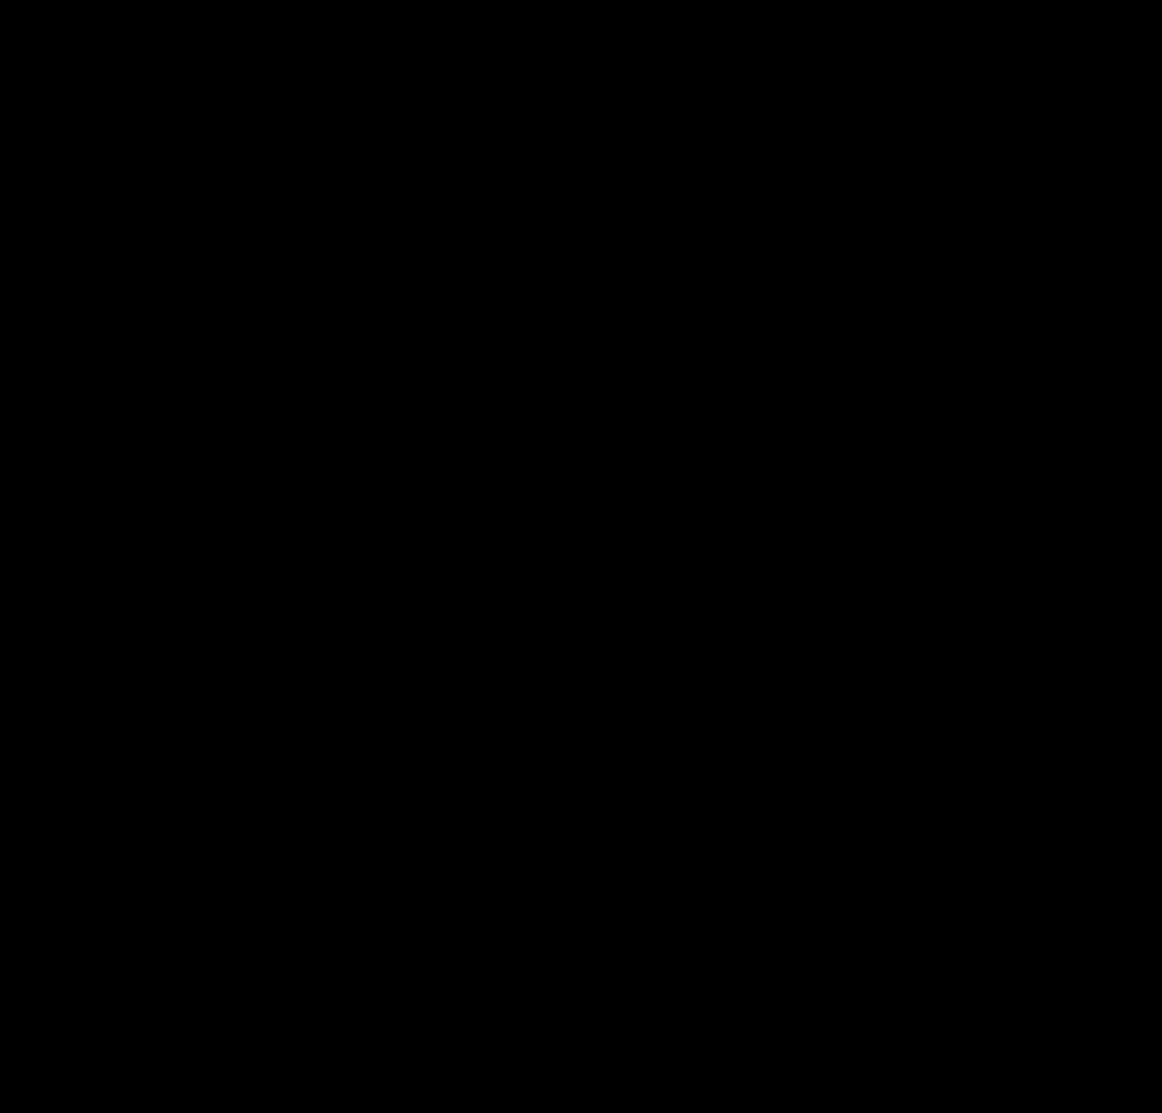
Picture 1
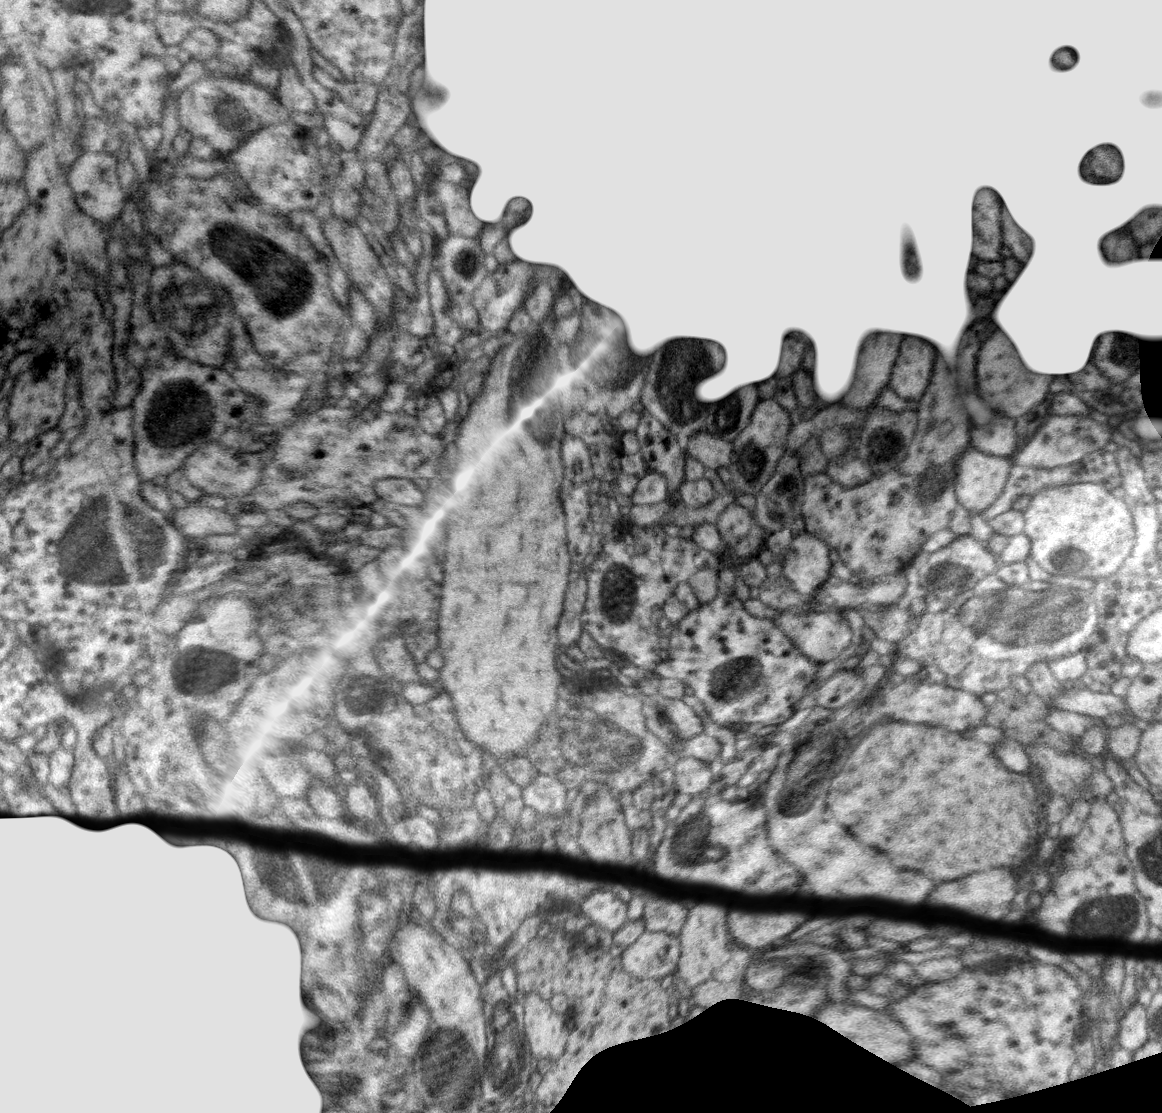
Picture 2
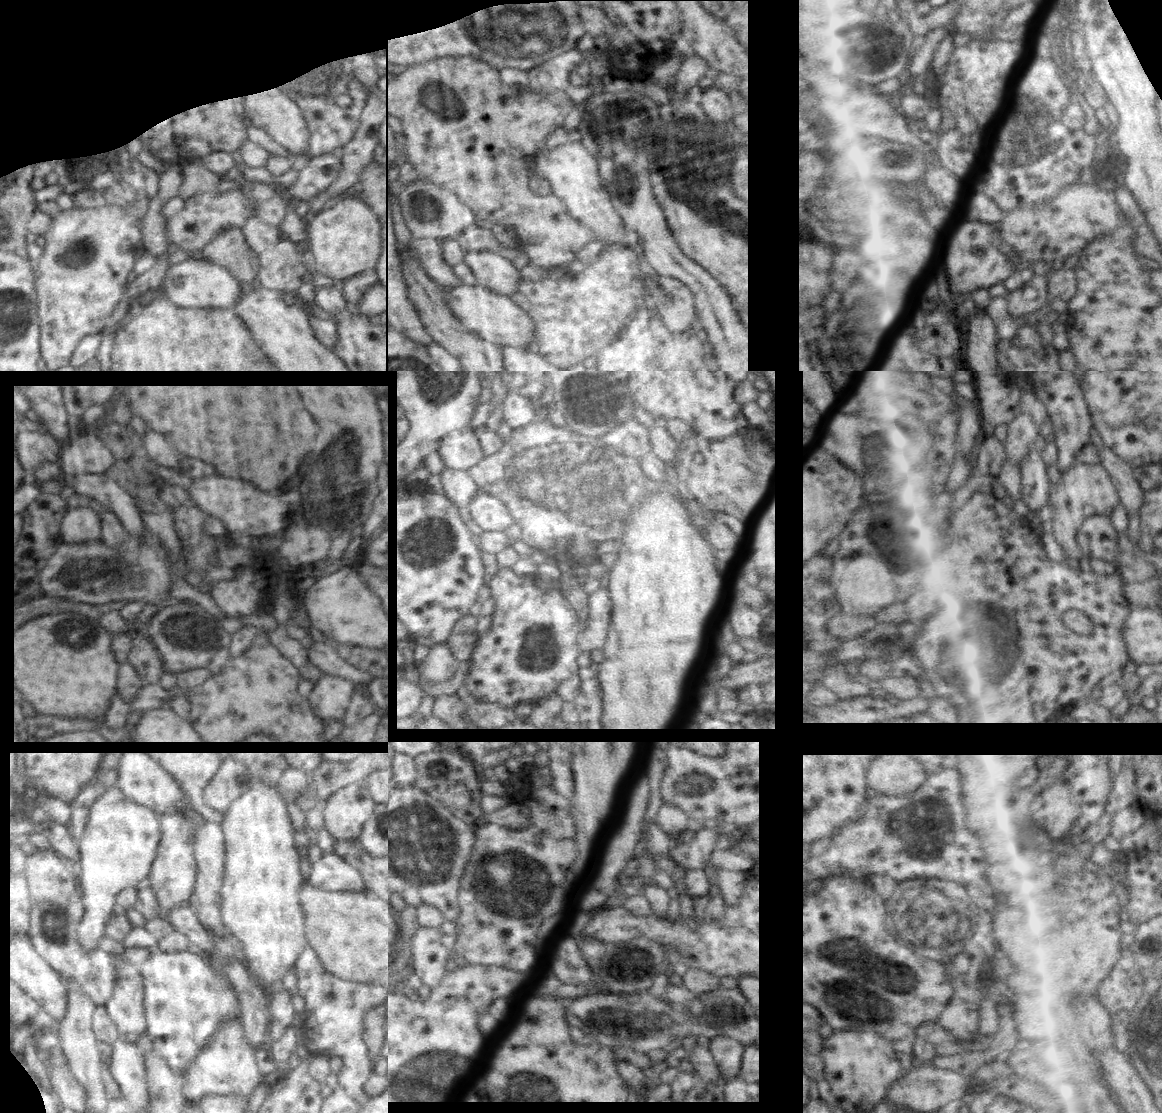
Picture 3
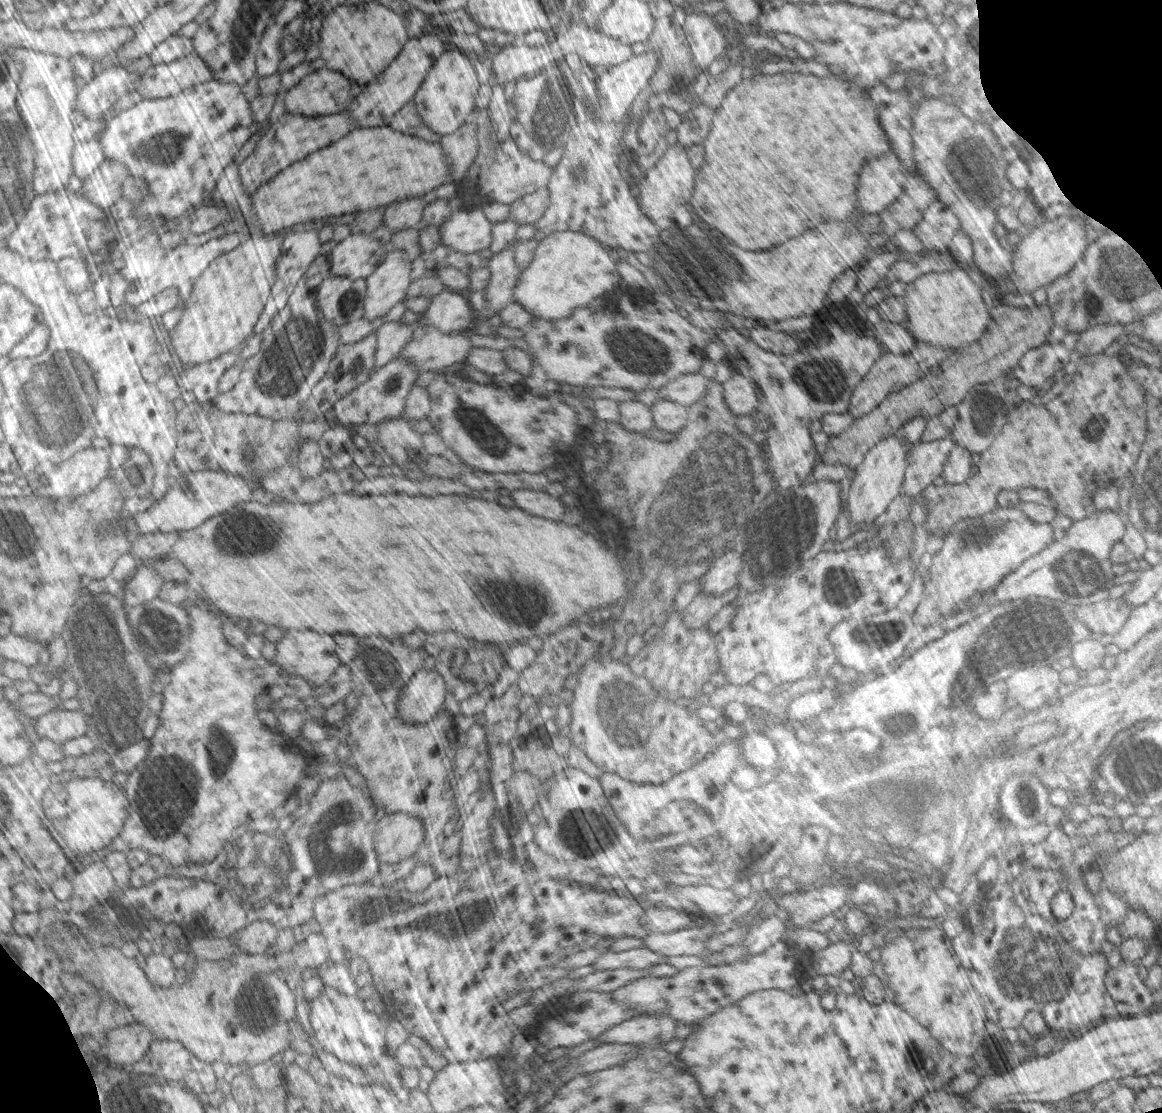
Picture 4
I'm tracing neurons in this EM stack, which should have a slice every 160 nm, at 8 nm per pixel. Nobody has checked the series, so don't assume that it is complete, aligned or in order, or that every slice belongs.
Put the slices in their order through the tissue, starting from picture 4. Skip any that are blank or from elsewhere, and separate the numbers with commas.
4, 3, 2

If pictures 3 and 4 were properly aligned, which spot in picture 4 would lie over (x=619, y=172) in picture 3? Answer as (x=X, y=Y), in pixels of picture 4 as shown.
(x=1025, y=573)

